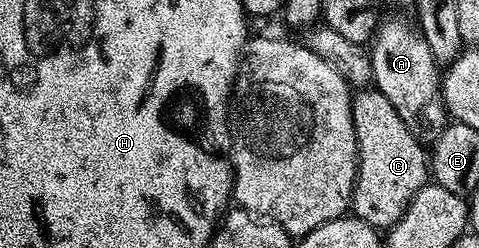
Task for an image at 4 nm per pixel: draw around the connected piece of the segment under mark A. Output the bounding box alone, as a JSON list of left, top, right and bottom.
[370,16,450,144]

